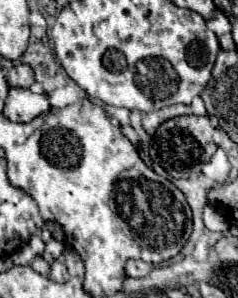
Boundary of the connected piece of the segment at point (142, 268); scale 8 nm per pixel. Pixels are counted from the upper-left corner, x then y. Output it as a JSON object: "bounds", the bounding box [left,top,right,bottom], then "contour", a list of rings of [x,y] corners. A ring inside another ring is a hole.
{"bounds":[125,259,153,277],"contour":[[[129,259],[125,263],[125,275],[129,277],[143,277],[153,269],[153,265],[145,263],[145,261],[137,261],[137,259]]]}

